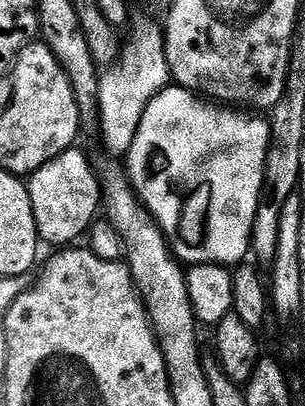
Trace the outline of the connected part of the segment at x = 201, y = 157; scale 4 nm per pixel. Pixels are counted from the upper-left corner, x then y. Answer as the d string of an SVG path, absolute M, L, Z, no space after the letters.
M171 84L169 87L161 89L152 99L152 103L148 103L148 107L144 111L144 119L140 119L136 139L130 143L128 172L135 189L142 201L145 202L146 208L150 210L158 226L166 234L173 248L174 256L178 258L179 262L185 263L187 266L224 265L234 267L247 260L252 249L250 236L254 230L256 211L258 204L262 201L266 183L266 160L270 154L270 138L270 123L265 116L251 115L249 112L239 111L237 108L227 107L225 104L215 103L210 99L203 99L199 94L193 93L192 90L183 89L181 85Z

